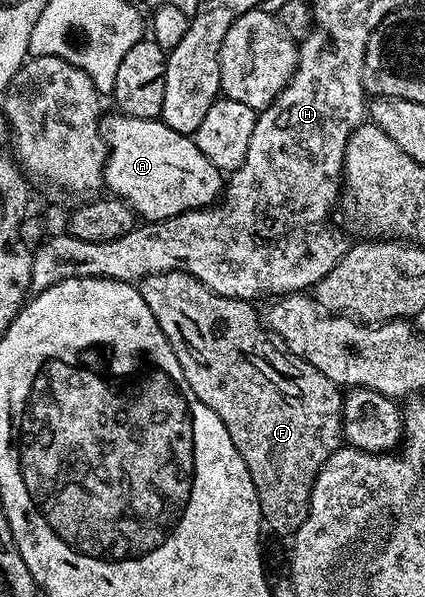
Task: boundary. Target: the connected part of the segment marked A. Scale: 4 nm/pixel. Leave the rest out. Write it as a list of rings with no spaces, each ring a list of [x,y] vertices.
[[[113,113],[100,120],[108,147],[103,183],[116,198],[130,204],[142,220],[163,222],[181,212],[204,210],[224,194],[224,172],[201,153],[192,136],[165,125],[161,119]]]

